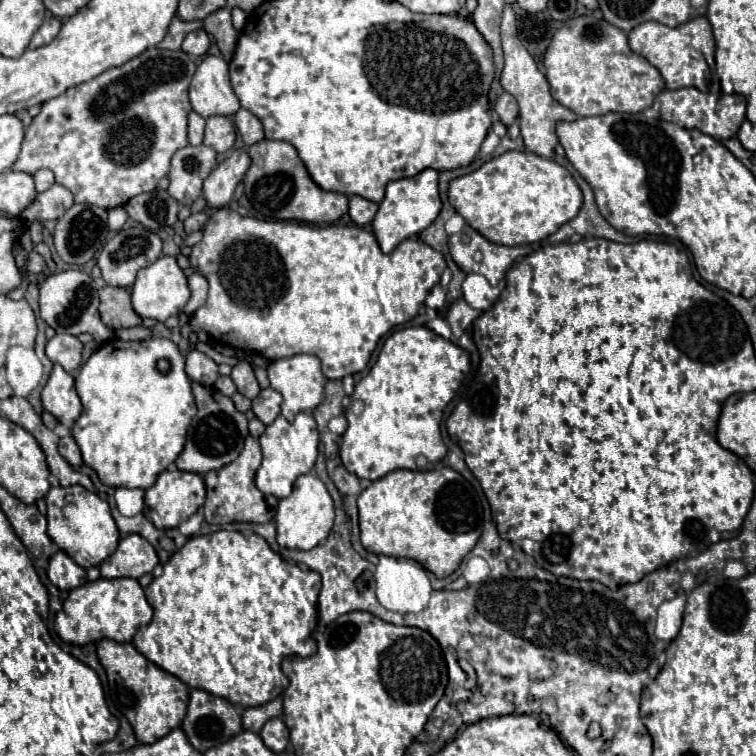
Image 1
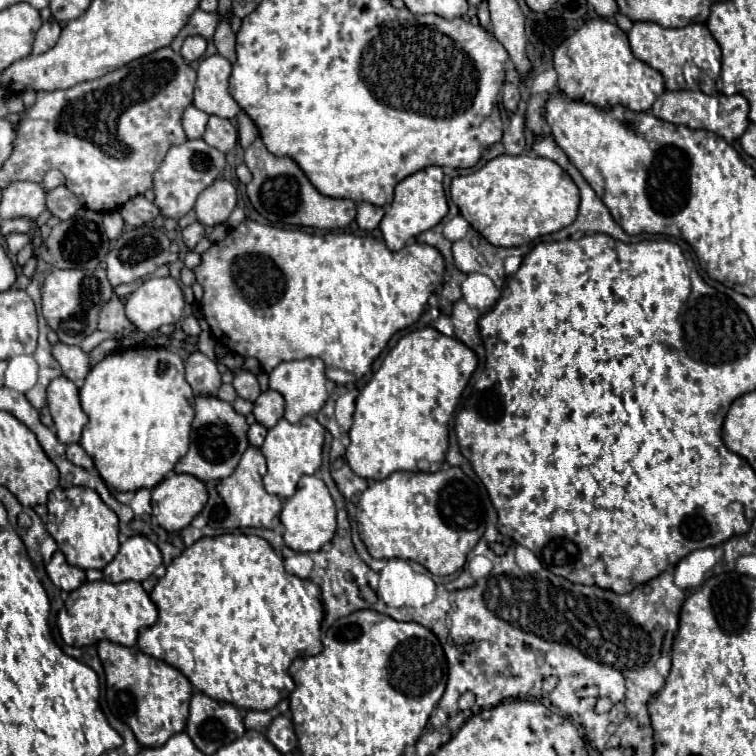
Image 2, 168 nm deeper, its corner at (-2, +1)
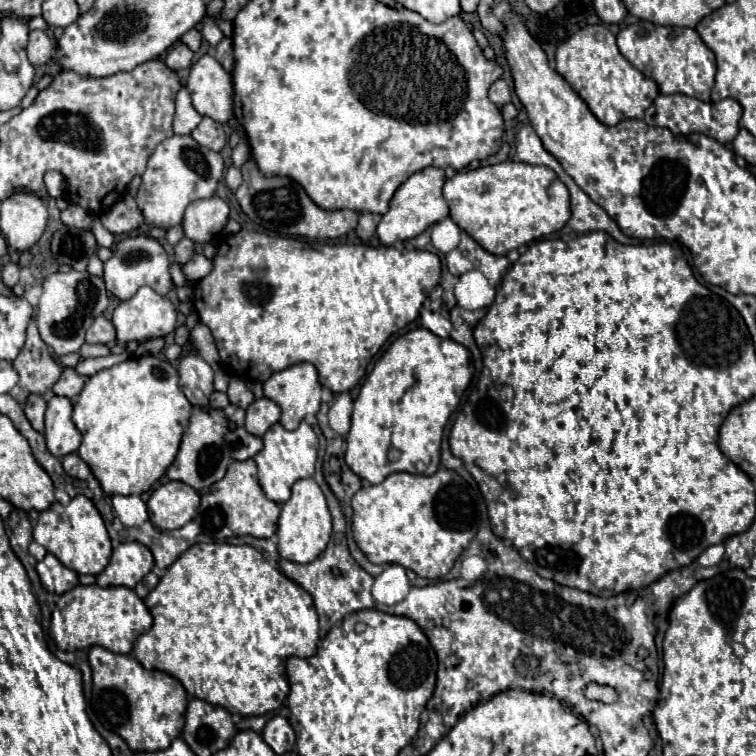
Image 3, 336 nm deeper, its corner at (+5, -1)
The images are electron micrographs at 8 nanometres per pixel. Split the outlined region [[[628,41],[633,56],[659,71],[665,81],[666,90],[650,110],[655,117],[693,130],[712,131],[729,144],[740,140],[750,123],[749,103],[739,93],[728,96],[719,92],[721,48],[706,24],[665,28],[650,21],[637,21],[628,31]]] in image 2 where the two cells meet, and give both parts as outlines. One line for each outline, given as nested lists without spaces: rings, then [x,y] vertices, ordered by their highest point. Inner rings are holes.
[[[637,21],[628,31],[628,41],[633,56],[661,73],[666,90],[702,91],[706,95],[720,93],[721,48],[706,24],[690,23],[685,27],[665,28],[650,21]]]
[[[665,90],[654,101],[650,112],[658,119],[663,119],[663,121],[668,121],[668,123],[685,125],[693,130],[712,131],[722,139],[725,139],[726,143],[732,144],[732,142],[740,140],[740,137],[745,133],[750,123],[749,110],[747,99],[739,93],[728,96],[722,93],[706,95],[702,91]]]

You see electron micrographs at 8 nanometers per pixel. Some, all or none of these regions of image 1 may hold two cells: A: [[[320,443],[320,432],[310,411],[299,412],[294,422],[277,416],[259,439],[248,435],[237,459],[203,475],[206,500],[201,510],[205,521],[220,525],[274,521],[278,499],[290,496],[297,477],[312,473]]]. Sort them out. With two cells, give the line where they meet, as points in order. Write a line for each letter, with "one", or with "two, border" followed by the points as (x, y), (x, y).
A: two, border (258, 439), (261, 461), (254, 474), (254, 484), (264, 493), (273, 495), (277, 499)

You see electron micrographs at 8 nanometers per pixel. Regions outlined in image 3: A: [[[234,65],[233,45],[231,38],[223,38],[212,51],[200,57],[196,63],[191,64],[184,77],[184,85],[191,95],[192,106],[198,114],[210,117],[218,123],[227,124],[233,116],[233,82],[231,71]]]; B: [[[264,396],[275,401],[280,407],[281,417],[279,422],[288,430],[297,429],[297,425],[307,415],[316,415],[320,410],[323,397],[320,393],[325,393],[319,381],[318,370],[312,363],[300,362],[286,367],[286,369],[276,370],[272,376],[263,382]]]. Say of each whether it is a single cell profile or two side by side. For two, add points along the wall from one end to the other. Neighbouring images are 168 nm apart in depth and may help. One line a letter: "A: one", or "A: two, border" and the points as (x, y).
A: two, border (212, 51), (213, 58), (230, 73)
B: one

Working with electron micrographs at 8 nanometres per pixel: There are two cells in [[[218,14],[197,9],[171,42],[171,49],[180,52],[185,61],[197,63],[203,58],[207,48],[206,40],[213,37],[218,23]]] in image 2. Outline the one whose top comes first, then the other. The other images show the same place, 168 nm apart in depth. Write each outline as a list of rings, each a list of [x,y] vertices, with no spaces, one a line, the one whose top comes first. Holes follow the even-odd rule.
[[[197,9],[189,18],[187,25],[181,29],[181,32],[171,42],[171,49],[180,52],[181,46],[183,46],[183,42],[187,37],[200,35],[206,40],[212,38],[218,23],[220,23],[218,16],[216,13],[207,13],[202,9]]]
[[[195,35],[185,39],[183,46],[181,46],[180,54],[185,61],[195,64],[203,58],[206,48],[206,39],[200,35]]]

